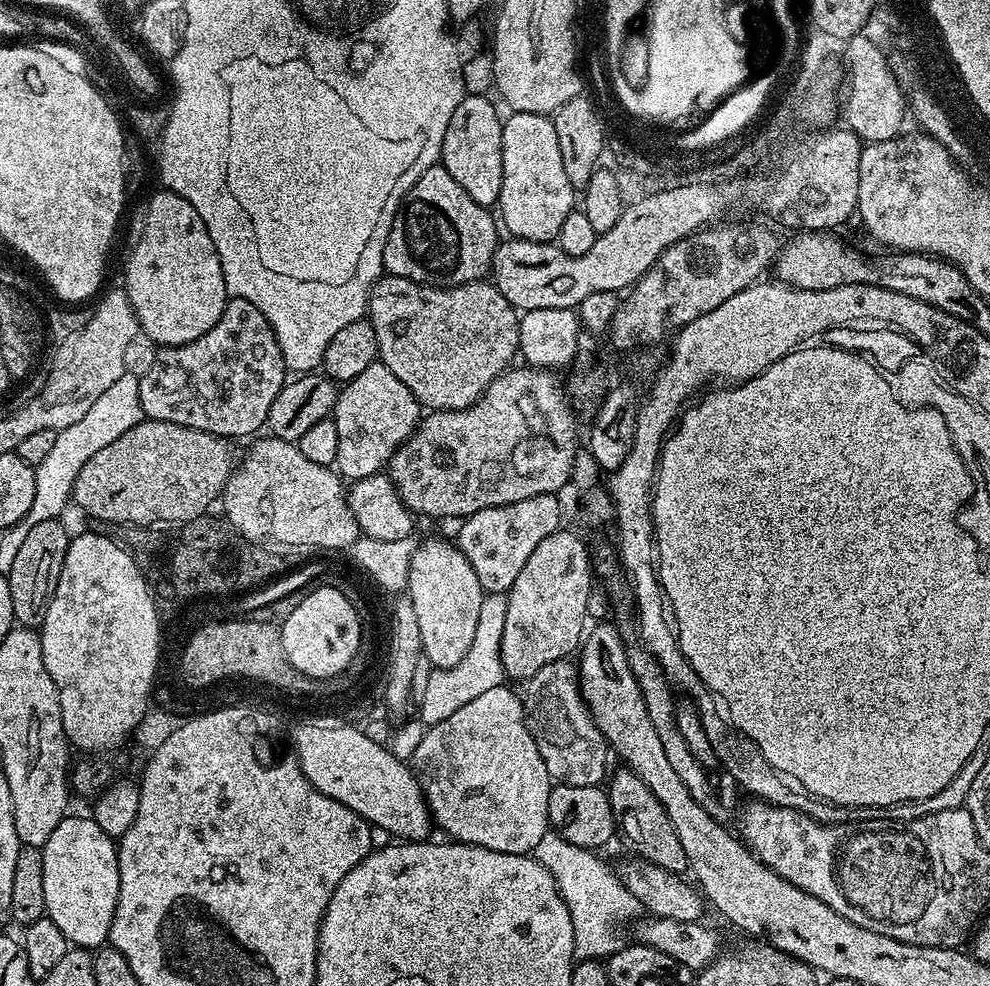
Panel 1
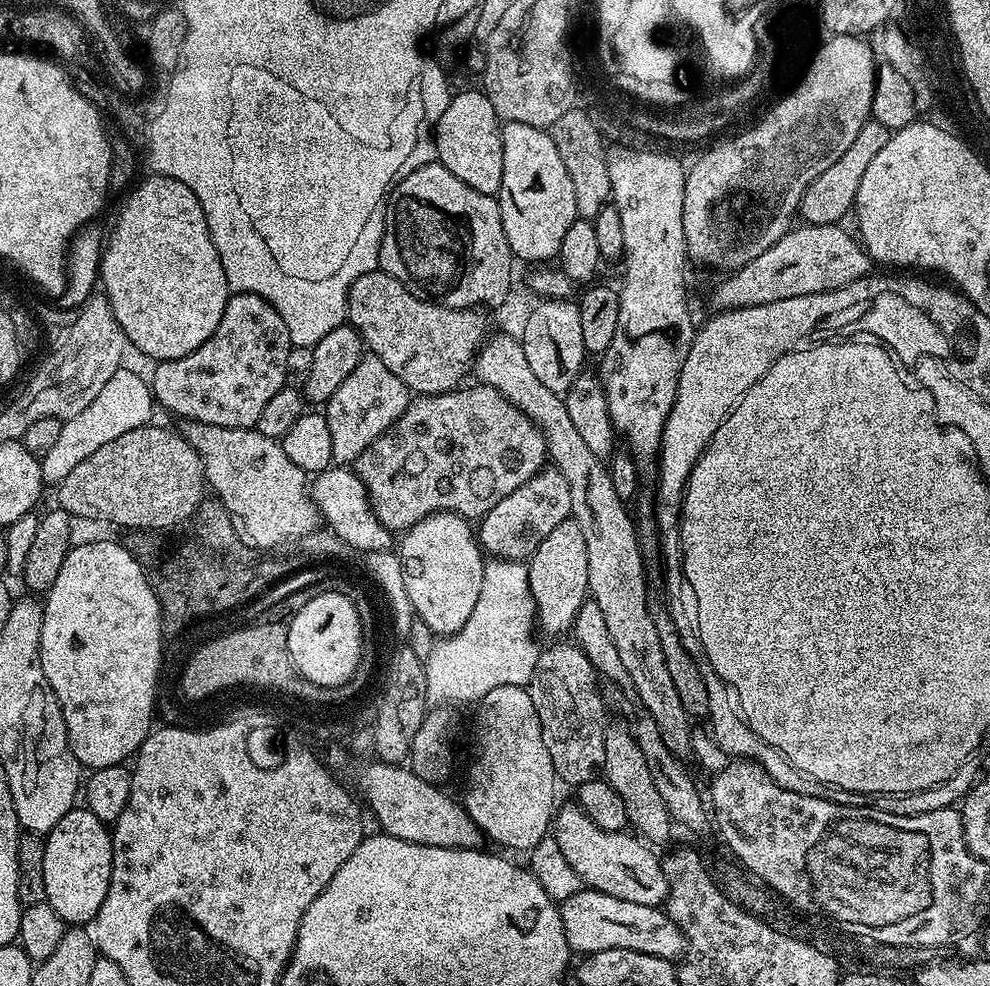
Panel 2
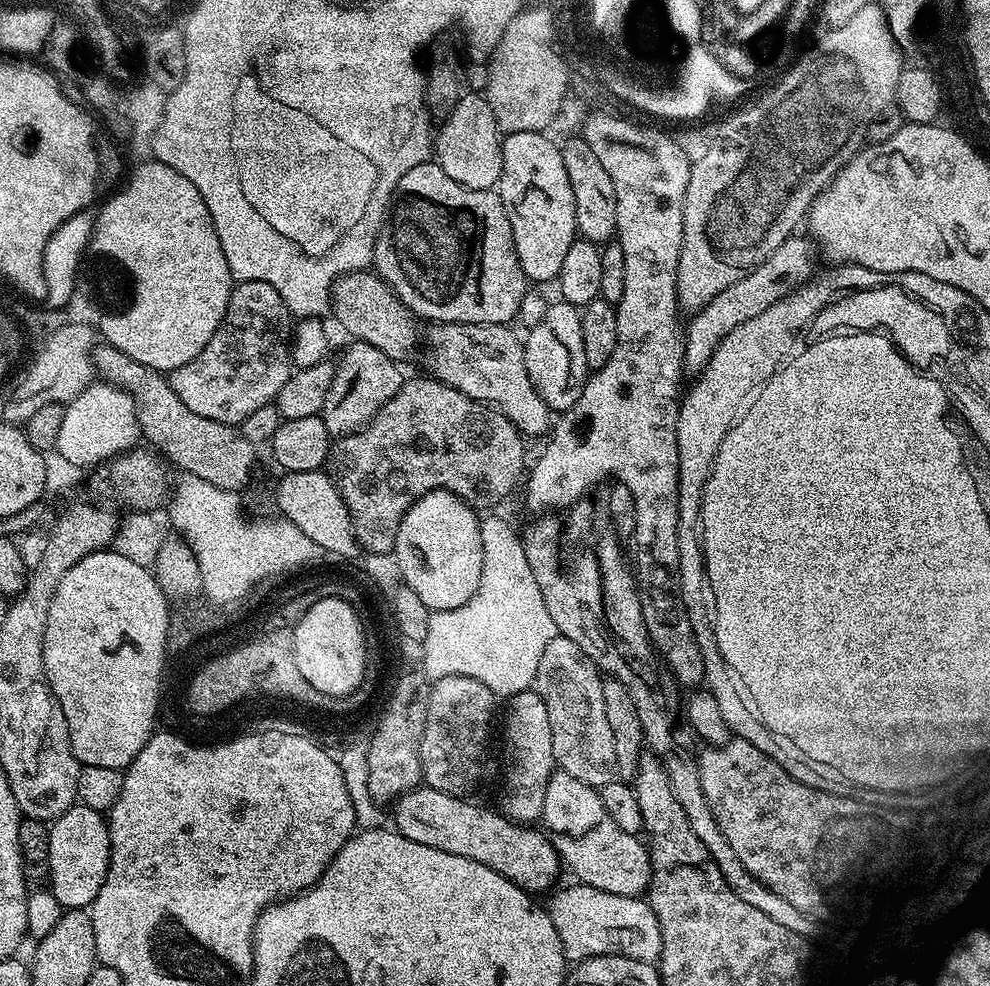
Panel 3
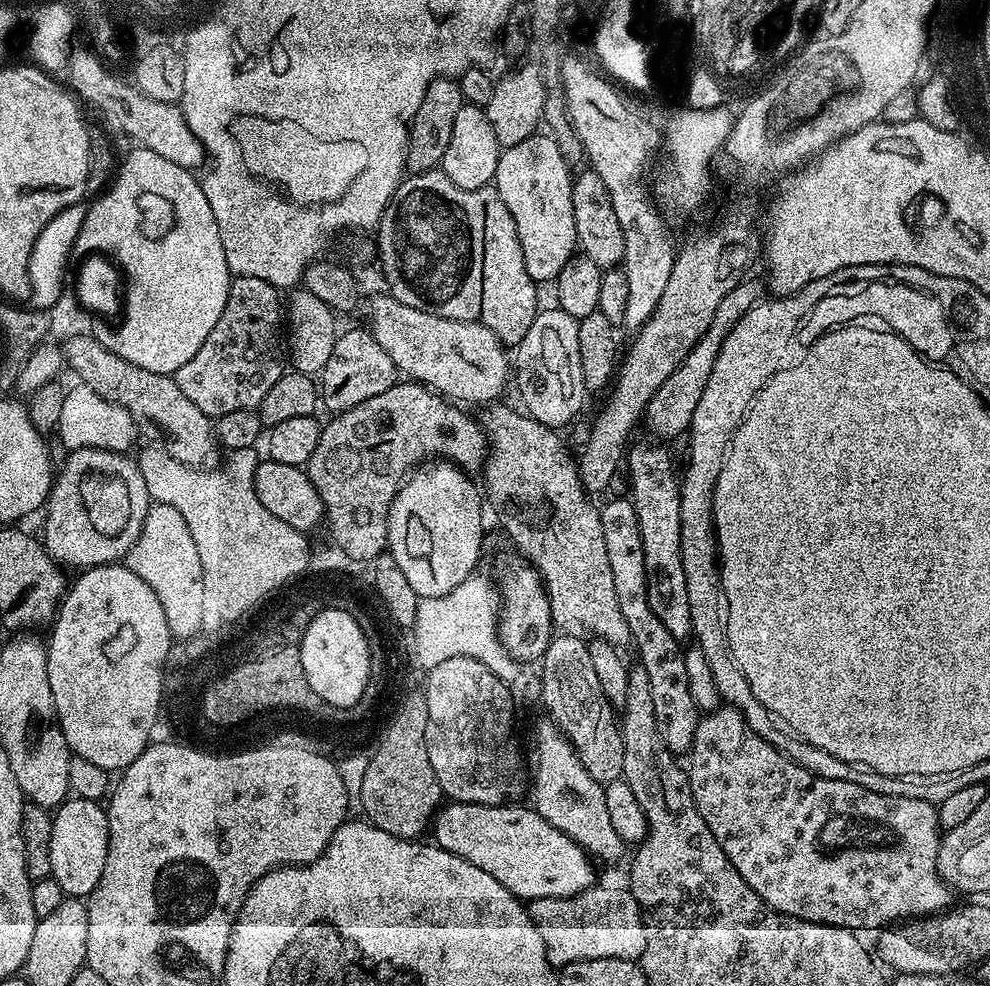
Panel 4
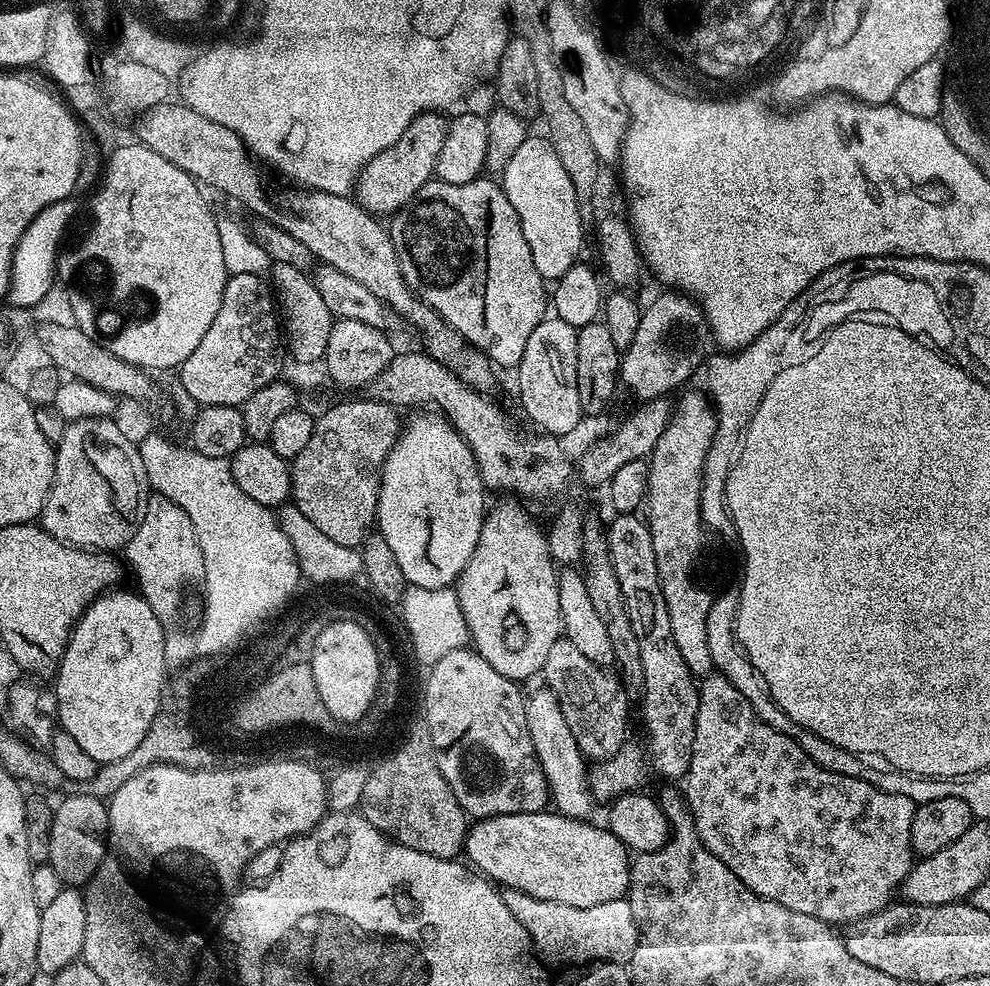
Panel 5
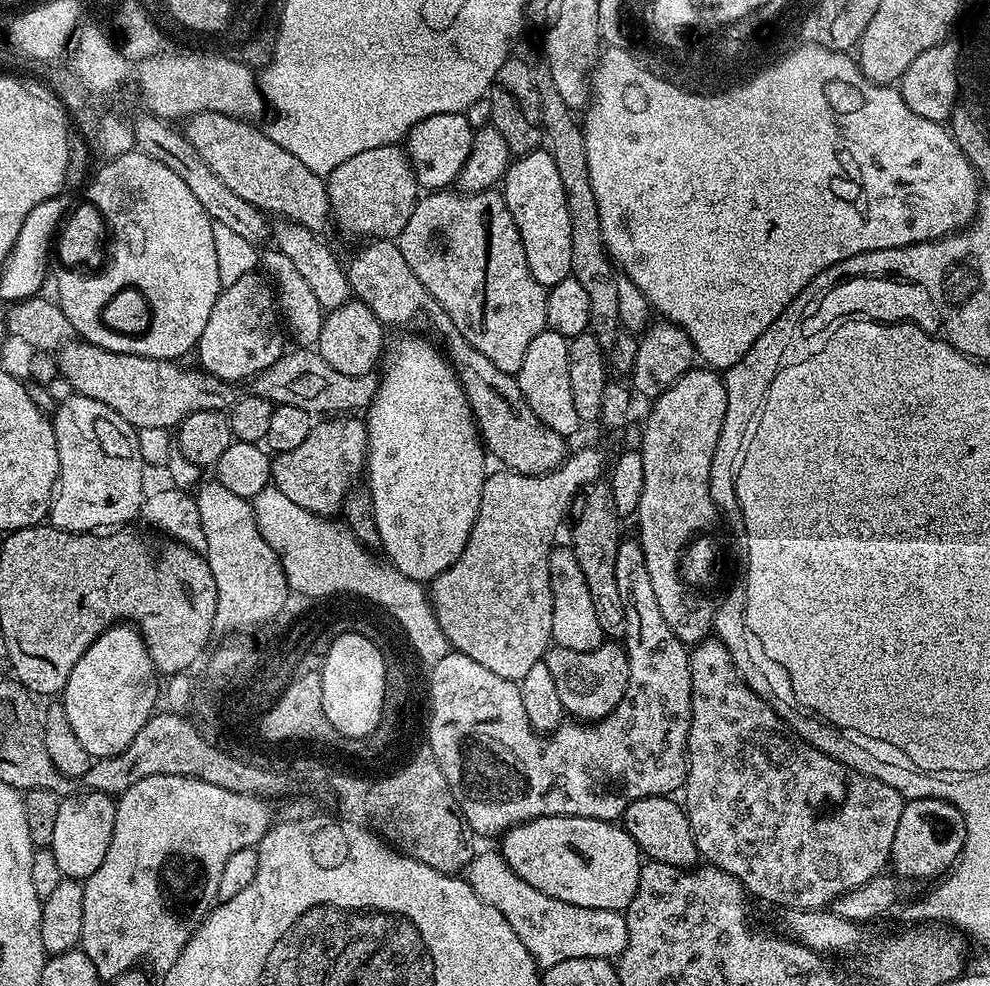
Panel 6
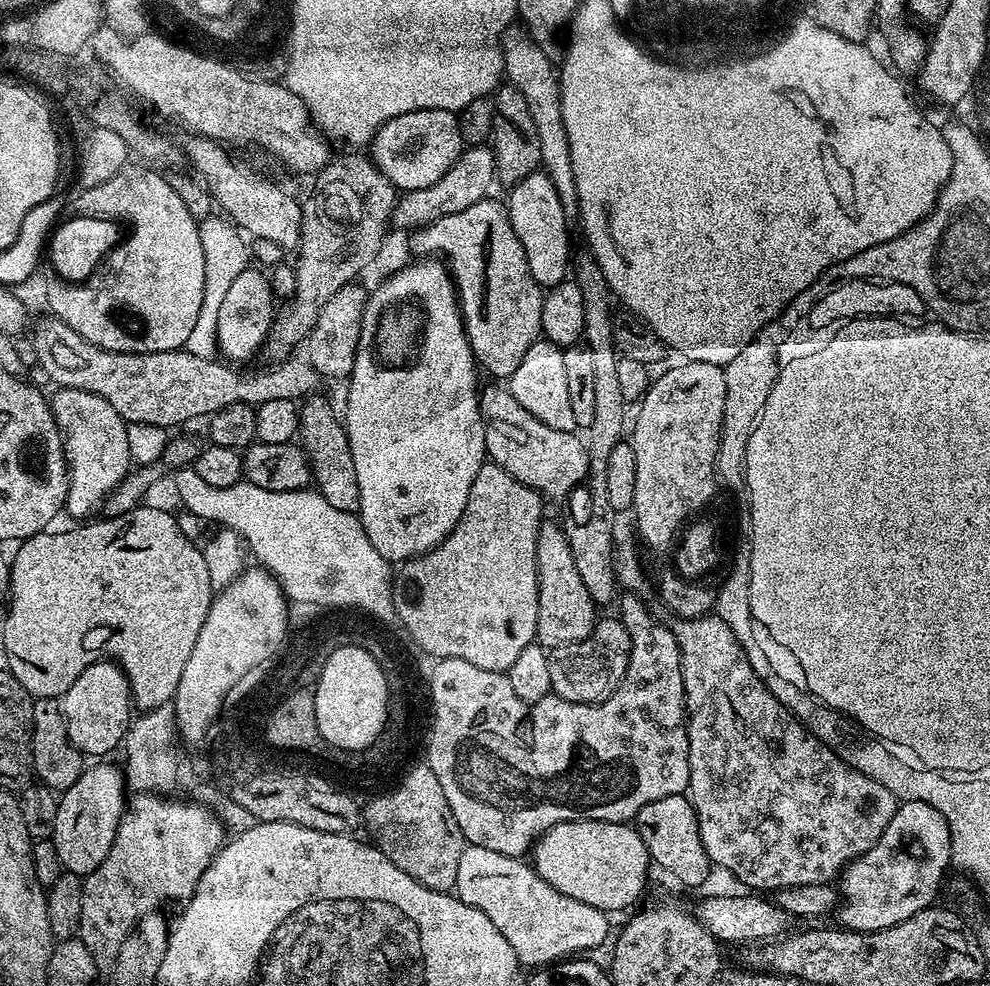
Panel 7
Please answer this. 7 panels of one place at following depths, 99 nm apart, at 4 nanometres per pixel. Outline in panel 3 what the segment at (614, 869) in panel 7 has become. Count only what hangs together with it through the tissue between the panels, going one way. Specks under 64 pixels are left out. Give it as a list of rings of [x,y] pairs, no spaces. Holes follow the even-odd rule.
[[[427,786],[399,793],[395,804],[395,831],[410,838],[410,842],[422,842],[422,846],[434,846],[446,850],[446,854],[458,854],[458,858],[482,862],[482,866],[490,866],[490,870],[502,874],[502,878],[514,882],[529,894],[547,893],[553,887],[551,884],[556,875],[562,872],[556,847],[539,827],[517,824],[495,807],[483,808],[480,804],[471,804],[464,796],[451,796]]]

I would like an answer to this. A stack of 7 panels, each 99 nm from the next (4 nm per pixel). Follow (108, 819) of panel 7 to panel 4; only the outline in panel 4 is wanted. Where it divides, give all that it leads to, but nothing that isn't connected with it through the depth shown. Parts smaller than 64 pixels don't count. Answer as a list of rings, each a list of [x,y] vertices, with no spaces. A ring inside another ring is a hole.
[[[69,798],[55,809],[50,834],[51,879],[62,886],[65,897],[87,898],[92,895],[106,866],[108,853],[108,813],[103,803]]]

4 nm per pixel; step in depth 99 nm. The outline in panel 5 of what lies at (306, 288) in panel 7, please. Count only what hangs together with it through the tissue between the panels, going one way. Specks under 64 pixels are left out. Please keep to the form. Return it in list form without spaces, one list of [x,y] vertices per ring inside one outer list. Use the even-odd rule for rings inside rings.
[[[440,110],[418,114],[414,122],[402,130],[398,142],[382,150],[361,169],[358,187],[354,192],[355,202],[373,214],[395,214],[406,207],[414,194],[418,194],[418,190],[422,190],[422,186],[433,179],[449,123],[449,117]]]

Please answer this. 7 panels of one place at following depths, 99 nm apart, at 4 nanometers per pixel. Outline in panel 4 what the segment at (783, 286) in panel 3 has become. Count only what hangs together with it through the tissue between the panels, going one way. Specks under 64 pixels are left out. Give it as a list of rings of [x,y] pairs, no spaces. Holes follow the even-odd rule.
[[[745,278],[738,286],[734,286],[734,290],[730,290],[730,294],[726,294],[726,298],[722,298],[722,302],[718,302],[718,310],[714,310],[714,319],[710,321],[710,330],[706,330],[706,334],[702,334],[702,338],[694,342],[694,350],[690,350],[690,354],[682,358],[682,366],[678,366],[678,370],[674,370],[674,374],[670,374],[670,378],[666,378],[662,386],[658,386],[654,398],[650,398],[642,424],[656,435],[653,437],[669,442],[675,436],[683,437],[691,429],[694,410],[702,399],[702,390],[706,390],[706,382],[710,382],[710,373],[714,371],[714,362],[718,362],[718,350],[722,350],[726,334],[734,330],[737,322],[758,303],[765,292],[765,285],[761,281],[759,284],[756,280]]]

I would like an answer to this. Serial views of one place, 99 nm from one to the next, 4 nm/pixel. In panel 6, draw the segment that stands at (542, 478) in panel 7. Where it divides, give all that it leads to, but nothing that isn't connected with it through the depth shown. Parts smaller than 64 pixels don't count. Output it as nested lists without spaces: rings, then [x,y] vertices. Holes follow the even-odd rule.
[[[369,240],[364,247],[368,248],[358,249],[346,266],[348,281],[351,282],[355,299],[370,306],[370,310],[374,310],[376,317],[385,326],[393,324],[394,327],[400,328],[403,324],[412,324],[416,320],[418,327],[429,328],[433,332],[431,335],[442,345],[442,351],[447,356],[448,363],[452,365],[454,374],[466,394],[472,417],[476,420],[476,426],[480,430],[480,439],[485,449],[491,455],[493,452],[504,463],[501,465],[505,469],[521,472],[527,476],[545,476],[546,473],[559,468],[566,459],[565,437],[550,430],[550,426],[542,423],[534,414],[534,410],[530,410],[520,389],[519,379],[511,372],[498,370],[498,366],[494,366],[494,362],[490,362],[490,358],[486,358],[486,354],[482,354],[482,350],[474,350],[474,346],[470,346],[470,342],[466,342],[466,338],[462,338],[462,334],[458,330],[458,326],[454,326],[450,314],[446,314],[442,305],[424,289],[422,282],[418,282],[418,278],[414,278],[414,270],[410,270],[410,266],[406,266],[406,258],[402,258],[399,243],[391,240]]]

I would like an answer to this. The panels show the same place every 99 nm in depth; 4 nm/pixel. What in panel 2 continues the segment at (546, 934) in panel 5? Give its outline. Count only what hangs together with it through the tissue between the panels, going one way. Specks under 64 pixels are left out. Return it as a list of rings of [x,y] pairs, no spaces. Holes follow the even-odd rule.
[[[581,890],[563,901],[559,909],[562,930],[566,930],[566,942],[573,953],[638,950],[670,961],[684,955],[686,945],[682,930],[668,917],[663,907],[638,906],[638,902],[622,902],[622,898],[614,898],[610,894]]]

